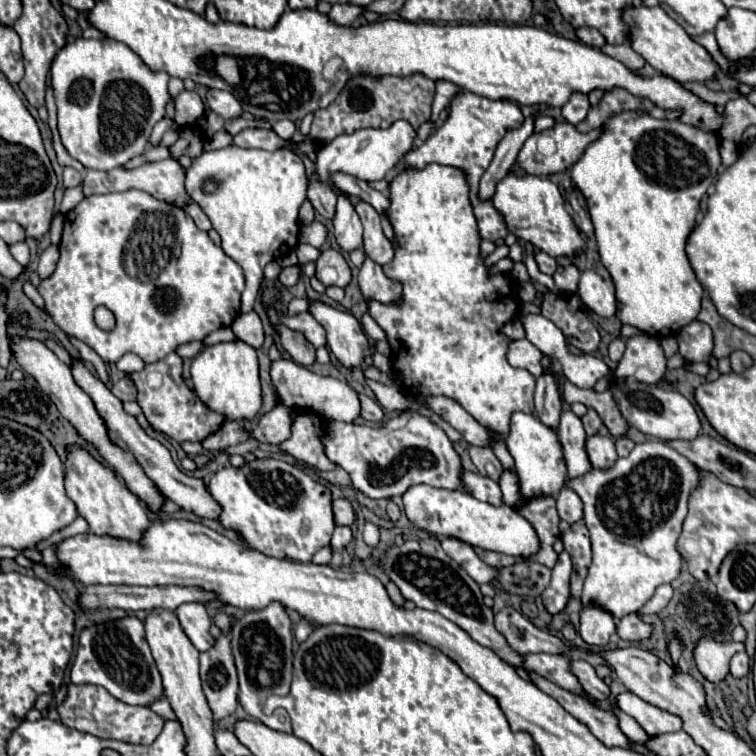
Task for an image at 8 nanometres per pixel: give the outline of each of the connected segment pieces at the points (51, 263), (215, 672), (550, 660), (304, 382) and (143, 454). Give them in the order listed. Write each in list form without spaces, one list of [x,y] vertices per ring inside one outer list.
[[[50,244],[50,246],[42,252],[40,262],[38,262],[38,274],[40,274],[40,278],[46,278],[46,276],[48,276],[48,268],[56,268],[58,258],[60,258],[60,250],[58,250],[58,246]]]
[[[218,612],[214,616],[214,624],[220,626],[224,630],[224,636],[220,636],[216,640],[216,646],[208,652],[200,654],[200,678],[202,678],[202,690],[206,696],[206,702],[212,710],[212,720],[214,724],[218,724],[222,718],[230,716],[236,710],[236,696],[238,696],[238,676],[236,676],[236,666],[232,660],[232,652],[230,652],[230,616],[224,612]]]
[[[524,654],[522,666],[524,670],[536,672],[542,678],[552,680],[554,684],[558,684],[560,688],[572,694],[584,694],[576,676],[568,672],[568,662],[570,660],[566,656],[558,656],[558,654]]]
[[[280,358],[280,360],[272,362],[270,376],[272,376],[272,384],[274,384],[276,392],[280,392],[282,402],[286,406],[312,408],[314,412],[320,412],[320,416],[324,416],[324,418],[342,420],[342,422],[354,422],[362,414],[358,392],[348,382],[342,382],[342,380],[336,380],[336,378],[318,376],[318,374],[306,370],[304,366],[296,364],[292,360],[286,360],[286,358]]]
[[[76,360],[74,368],[72,368],[72,374],[74,374],[74,380],[78,382],[78,386],[80,386],[84,392],[88,392],[90,398],[94,400],[98,414],[104,418],[104,422],[106,422],[106,426],[108,426],[110,440],[116,442],[118,446],[122,446],[124,450],[128,450],[128,452],[132,452],[132,454],[136,456],[136,460],[142,464],[144,472],[146,472],[148,478],[160,488],[160,492],[162,492],[168,500],[176,502],[182,510],[194,512],[194,514],[200,516],[200,518],[212,518],[212,520],[216,520],[218,514],[220,514],[220,506],[212,500],[212,496],[208,494],[204,482],[202,482],[200,478],[182,474],[182,472],[176,468],[176,464],[172,462],[170,452],[168,452],[158,440],[150,438],[150,436],[140,428],[140,424],[136,422],[134,416],[130,416],[130,414],[126,414],[126,412],[122,410],[122,402],[120,402],[96,376],[92,376],[80,360]]]

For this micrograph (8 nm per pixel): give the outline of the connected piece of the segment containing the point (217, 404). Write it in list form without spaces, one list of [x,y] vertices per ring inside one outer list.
[[[236,338],[232,342],[220,342],[202,348],[202,352],[192,362],[192,382],[194,392],[200,400],[226,416],[226,420],[246,418],[252,420],[260,410],[260,378],[258,378],[258,358],[256,350],[244,340]]]

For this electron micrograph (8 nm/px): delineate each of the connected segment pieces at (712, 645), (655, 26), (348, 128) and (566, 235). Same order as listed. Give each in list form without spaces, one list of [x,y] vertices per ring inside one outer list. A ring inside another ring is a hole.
[[[710,636],[700,638],[694,644],[694,662],[700,674],[710,682],[722,682],[730,674],[730,660],[736,652],[744,650],[742,644],[736,642],[718,642]]]
[[[638,4],[624,12],[624,22],[630,26],[632,32],[630,46],[638,54],[642,54],[644,60],[658,72],[668,74],[678,82],[708,82],[718,76],[718,64],[714,62],[710,52],[696,40],[692,40],[688,32],[674,18],[670,18],[660,6],[646,8]]]
[[[358,74],[346,82],[344,90],[338,94],[338,98],[328,108],[320,108],[314,112],[310,140],[318,142],[318,146],[326,146],[340,134],[352,134],[352,132],[362,130],[362,128],[390,128],[396,120],[406,120],[412,124],[414,130],[418,130],[430,118],[432,98],[434,98],[434,80],[428,80],[424,74],[376,76],[376,78],[368,76],[368,74]]]
[[[506,174],[496,184],[496,194],[492,198],[494,208],[504,216],[508,232],[512,232],[516,238],[534,244],[542,252],[556,256],[572,256],[574,252],[582,250],[584,242],[576,232],[576,226],[566,212],[564,198],[554,182],[550,182],[544,176],[532,176],[532,174]]]

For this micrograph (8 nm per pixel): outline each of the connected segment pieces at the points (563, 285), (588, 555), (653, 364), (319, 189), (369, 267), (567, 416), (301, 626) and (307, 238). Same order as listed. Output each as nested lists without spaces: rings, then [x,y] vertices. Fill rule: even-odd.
[[[576,264],[558,266],[558,270],[552,278],[556,282],[556,288],[560,288],[564,292],[576,292],[578,290],[578,280],[580,280],[580,268]]]
[[[578,520],[570,526],[570,530],[566,530],[562,534],[562,542],[564,542],[564,550],[572,556],[574,562],[574,570],[572,570],[572,596],[580,596],[582,594],[582,584],[588,572],[588,566],[592,562],[592,548],[590,548],[590,536],[588,536],[588,528],[584,524],[584,520]]]
[[[640,334],[626,340],[626,352],[618,362],[618,378],[634,378],[644,384],[658,384],[666,374],[666,358],[654,336]]]
[[[314,176],[308,186],[308,200],[312,202],[314,210],[320,212],[324,218],[328,218],[328,220],[334,218],[338,196],[330,190],[330,184],[320,184],[320,180],[316,180],[316,176]]]
[[[370,258],[360,268],[358,284],[360,284],[360,292],[364,300],[376,300],[376,302],[394,304],[394,306],[400,306],[404,302],[402,284],[398,280],[388,278],[382,266]]]
[[[572,410],[562,412],[558,440],[562,444],[564,460],[568,466],[568,476],[582,476],[584,472],[588,472],[588,468],[592,468],[592,464],[584,452],[586,432],[582,428],[580,418]]]
[[[302,618],[296,626],[294,626],[294,636],[296,636],[296,642],[298,644],[302,644],[308,636],[310,636],[310,632],[312,632],[312,626]]]
[[[312,222],[312,224],[300,228],[300,242],[320,248],[324,244],[324,240],[326,240],[326,228],[320,222]]]

